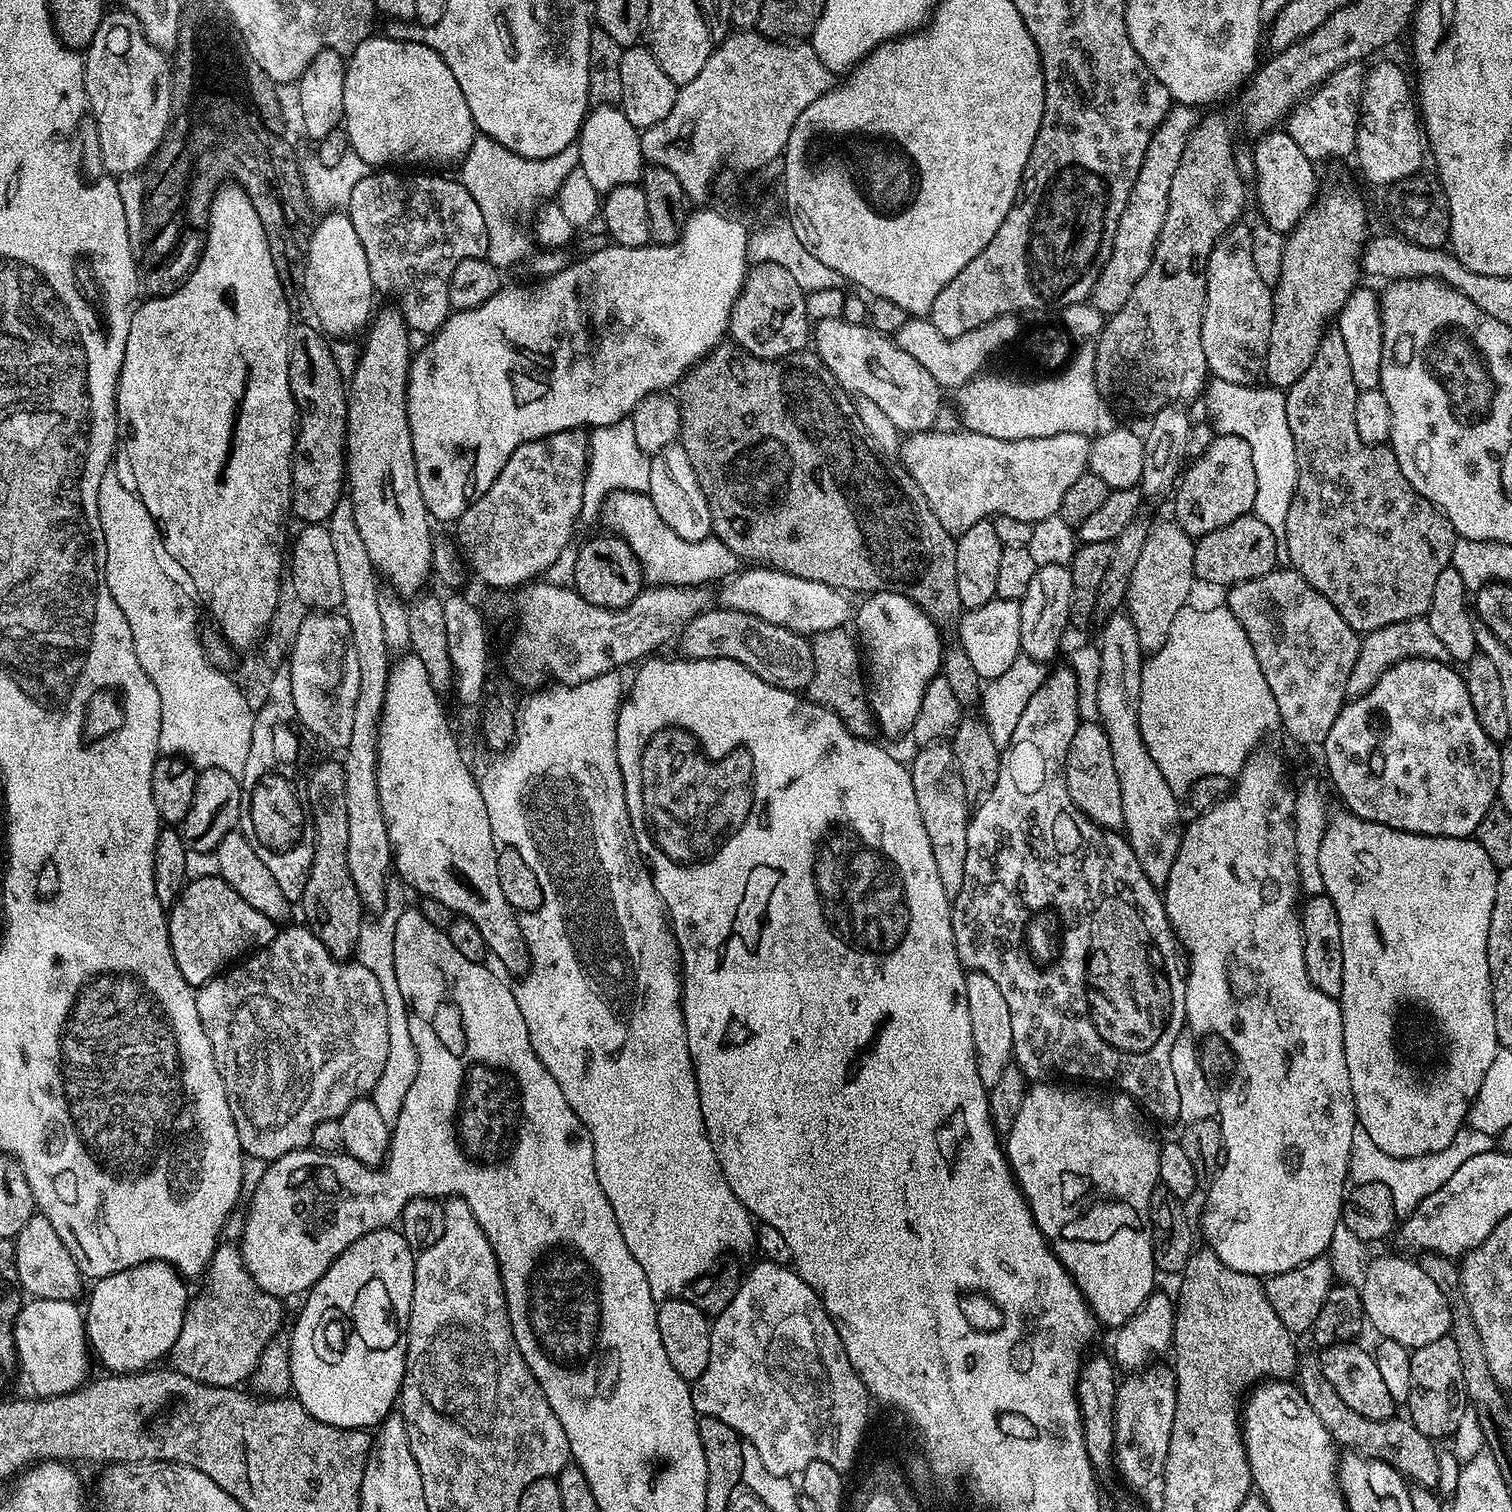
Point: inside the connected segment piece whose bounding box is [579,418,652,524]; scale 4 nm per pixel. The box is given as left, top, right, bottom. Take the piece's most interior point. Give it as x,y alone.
616,463

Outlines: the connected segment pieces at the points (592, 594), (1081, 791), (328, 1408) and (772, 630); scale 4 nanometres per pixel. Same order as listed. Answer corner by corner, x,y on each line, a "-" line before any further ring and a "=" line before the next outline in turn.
603,534
576,548
576,561
571,587
583,600
603,608
625,608
645,587
644,571
640,569
634,550
615,534
=
1082,722
1070,738
1070,750
1066,750
1064,777
1070,798
1080,807
1089,820
1105,830
1124,827
1122,814
1122,786
1118,782
1118,770
1114,770
1114,754
1110,754
1110,738
1096,722
=
395,1227
379,1228
354,1242
342,1254
338,1254
336,1261
318,1278
318,1282
308,1290
303,1297
304,1309
300,1312
300,1317
296,1320
296,1333
291,1333
289,1343
290,1374
292,1375
291,1391
300,1405
318,1418
318,1422
326,1422
330,1426
339,1428
363,1428
365,1430
379,1425
380,1421
393,1409
400,1394
400,1383
404,1381
404,1364
410,1358
410,1302
412,1301
412,1291
414,1290
414,1266
416,1256
414,1249
407,1244
406,1238
401,1231
=
723,606
696,616
679,633
680,648
690,660
733,660
746,666
768,684
799,693
807,689
814,674
812,645
801,633
766,622
754,614

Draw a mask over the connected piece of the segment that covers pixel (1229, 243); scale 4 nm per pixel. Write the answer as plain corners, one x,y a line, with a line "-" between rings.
1237,222
1216,241
1204,277
1206,278
1206,302
1202,314
1202,350
1206,350
1209,373
1217,380
1235,384
1255,381
1255,376
1261,375
1264,355
1270,342
1273,289
1266,282
1262,282
1262,278
1258,278
1258,270
1254,270
1252,234
1249,225

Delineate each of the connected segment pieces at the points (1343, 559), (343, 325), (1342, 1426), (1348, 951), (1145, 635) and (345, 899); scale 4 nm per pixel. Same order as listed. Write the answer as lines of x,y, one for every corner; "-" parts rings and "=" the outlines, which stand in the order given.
1332,326
1325,331
1324,336
1318,342
1318,350
1314,354
1314,362
1306,366
1306,374
1294,382
1294,386
1286,389
1286,422
1290,422
1290,434
1294,438
1294,450
1296,451
1296,489
1294,498
1290,502
1290,510
1286,510
1286,550
1288,551
1287,563
1318,594
1322,594
1332,603
1334,610
1342,616
1342,622
1350,626
1357,634
1367,634
1378,630
1382,626
1390,626
1394,622
1406,622
1407,620
1421,619
1427,613
1430,606
1430,598
1434,598
1434,582
1442,570
1449,567
1452,562
1452,548
1456,545
1457,535
1452,530
1452,523
1442,515
1435,504
1431,504
1426,497
1418,494
1410,482
1402,474
1402,466
1398,466
1398,458
1392,452
1391,447
1383,444
1367,444
1358,438
1358,426
1354,426
1354,406
1357,394
1356,383
1350,375
1350,362
1348,361
1346,345
1339,327
=
333,210
323,219
310,232
312,237
308,240
308,261
304,264
302,288
308,291
308,304
316,315
315,323
329,337
352,336
369,323
374,312
370,266
366,262
366,250
362,250
362,242
358,242
358,233
348,215
=
1319,1355
1299,1357
1295,1383
1300,1392
1310,1402
1310,1410
1318,1414
1322,1426
1332,1435
1333,1441
1341,1449
1348,1452
1358,1452
1361,1456
1379,1458
1392,1465
1401,1476
1407,1478
1413,1485
1422,1488
1435,1489
1440,1480
1440,1456
1436,1453
1437,1445
1428,1439
1412,1425
1407,1418
1393,1418
1391,1420
1370,1420
1362,1418
1362,1414
1354,1414
1346,1402
1338,1395
1338,1390
1330,1386
1326,1374
1322,1374
=
1340,810
1337,816
1327,817
1328,824
1322,837
1321,850
1318,852
1318,865
1325,883
1325,893
1334,902
1334,910
1338,910
1338,926
1342,926
1342,994
1338,998
1340,1013
1342,1014
1342,1034
1344,1035
1344,1049
1346,1050
1346,1070
1350,1070
1350,1090
1354,1094
1354,1106
1356,1107
1357,1125
1370,1134
1374,1146
1382,1150
1382,1154
1411,1158
1434,1154
1438,1150
1446,1150
1450,1142
1458,1134
1460,1128
1465,1127
1468,1119
1468,1111
1482,1086
1482,1078
1486,1078
1486,1070
1490,1070
1490,1062
1494,1062
1494,1054
1498,1047
1496,1038
1496,1019
1494,1018
1494,1002
1492,1001
1492,975
1490,974
1490,962
1488,961
1488,935
1490,934
1490,914
1494,910
1494,894
1496,893
1496,878
1498,869
1494,862
1490,862
1490,854
1482,850
1482,846
1475,839
1463,836
1423,836
1413,832
1399,832
1390,826
1382,826
1378,822
1363,820
1347,810
=
1175,519
1160,520
1148,529
1146,546
1142,546
1142,554
1138,554
1138,566
1134,566
1134,574
1130,574
1130,586
1126,611
1134,622
1134,630
1138,632
1138,642
1145,653
1151,654
1166,642
1170,634
1170,626
1174,626
1174,618
1178,610
1188,603
1188,595
1194,585
1194,550
1193,537
1182,530
=
332,760
317,766
306,776
306,803
312,817
314,830
314,858
306,878
302,907
303,923
326,946
326,950
341,962
355,953
360,926
366,919
366,909
350,878
348,843
350,842
350,817
346,814
346,782
344,765

